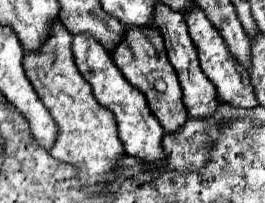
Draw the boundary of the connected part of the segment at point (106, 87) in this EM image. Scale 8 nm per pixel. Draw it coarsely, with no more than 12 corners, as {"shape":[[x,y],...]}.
{"shape":[[73,38],[79,72],[129,156],[163,166],[165,132],[113,58]]}

